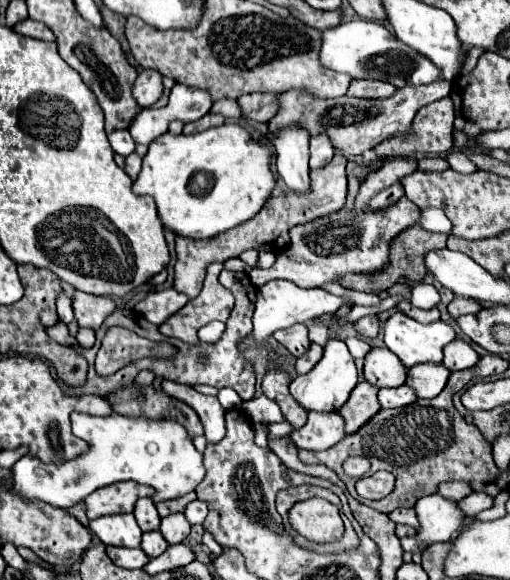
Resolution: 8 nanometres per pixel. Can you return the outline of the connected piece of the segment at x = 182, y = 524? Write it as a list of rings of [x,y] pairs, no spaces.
[[[174,513],[174,515],[168,515],[162,519],[160,533],[164,535],[164,539],[170,545],[182,543],[190,533],[190,523],[184,519],[184,513]]]

